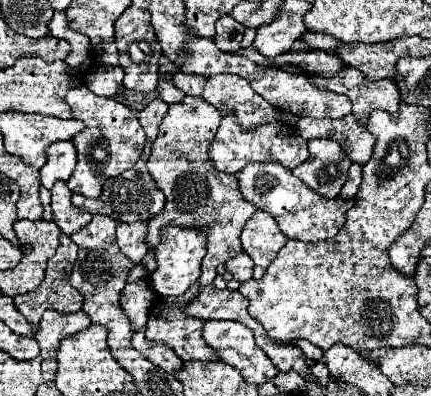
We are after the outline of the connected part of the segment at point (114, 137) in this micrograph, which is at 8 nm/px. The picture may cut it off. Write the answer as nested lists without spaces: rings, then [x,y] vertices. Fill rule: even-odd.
[[[84,83],[68,91],[66,103],[72,109],[72,119],[80,119],[86,123],[86,129],[72,139],[78,151],[78,163],[76,163],[76,169],[72,171],[72,177],[68,179],[68,187],[74,193],[80,193],[86,197],[98,197],[108,177],[116,177],[124,173],[140,157],[146,141],[142,125],[138,123],[134,111],[128,105],[122,105],[108,97],[98,97],[88,87],[84,87]],[[90,113],[96,113],[92,115],[92,123],[90,123]]]

